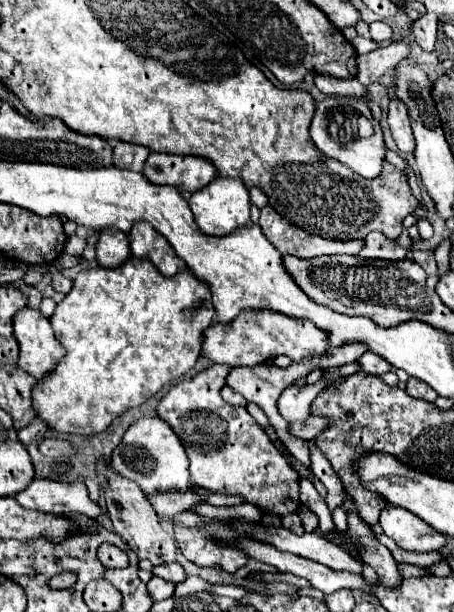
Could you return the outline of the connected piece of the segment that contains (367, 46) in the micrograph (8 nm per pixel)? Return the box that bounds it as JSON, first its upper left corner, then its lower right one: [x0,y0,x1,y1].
[351,36,392,55]

